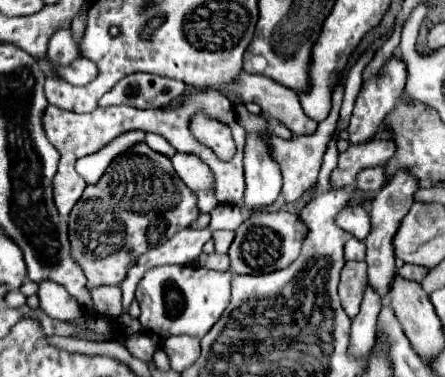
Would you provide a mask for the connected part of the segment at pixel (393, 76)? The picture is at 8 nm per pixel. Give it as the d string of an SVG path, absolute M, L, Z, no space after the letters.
M392 58L378 76L374 76L372 80L368 80L358 98L356 98L356 106L350 118L350 126L348 126L348 134L350 134L350 142L352 144L362 144L366 140L372 140L376 136L376 126L382 126L384 118L388 116L388 112L396 106L396 102L400 100L400 94L404 92L404 84L406 84L406 66L402 60Z

